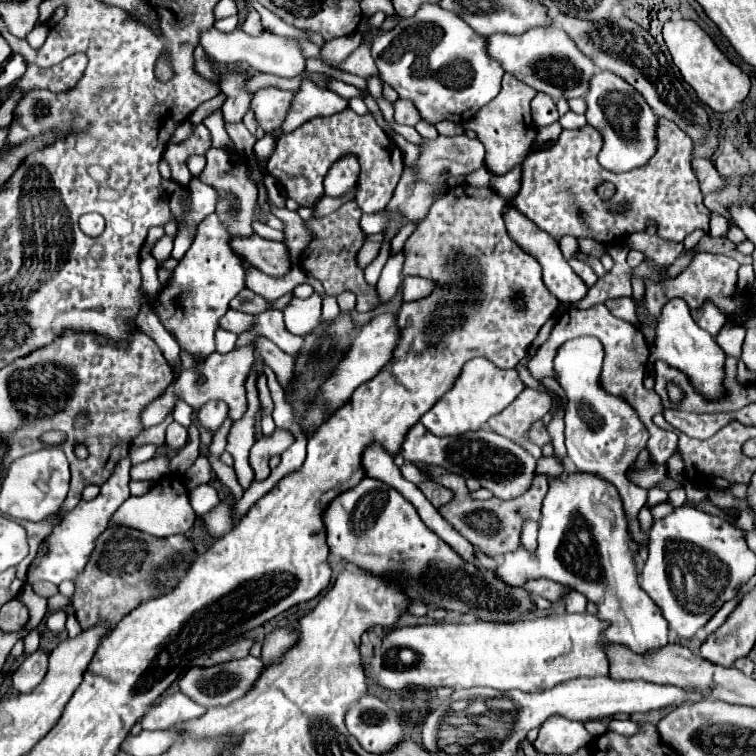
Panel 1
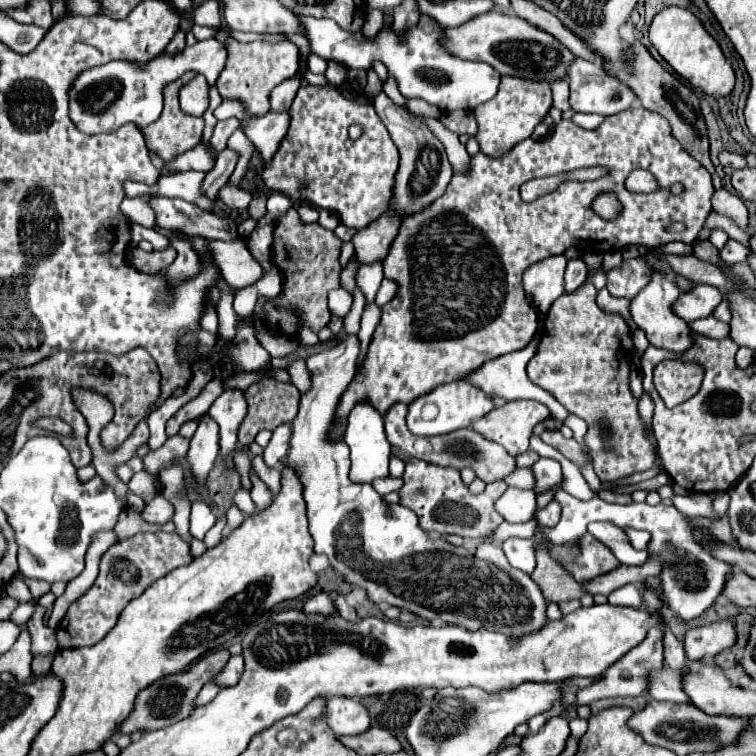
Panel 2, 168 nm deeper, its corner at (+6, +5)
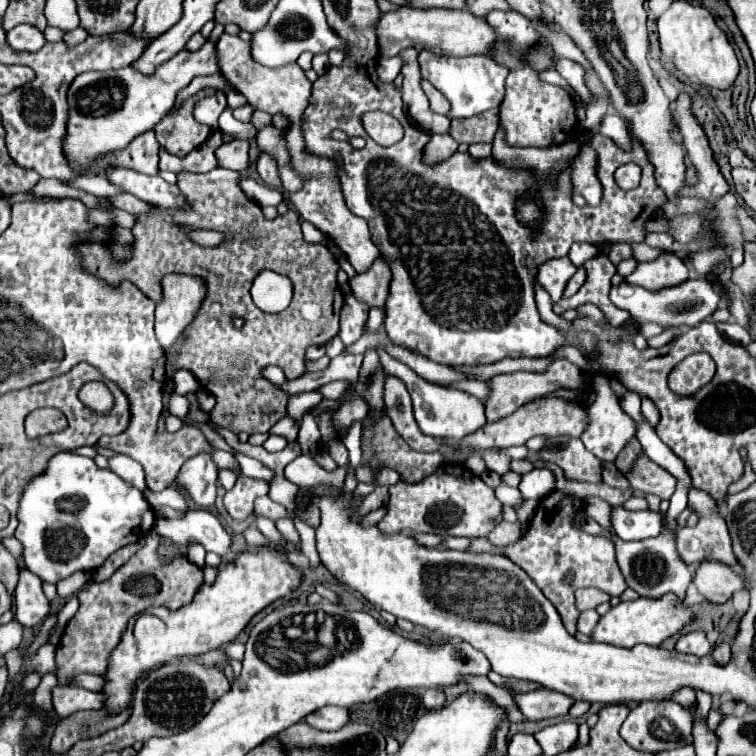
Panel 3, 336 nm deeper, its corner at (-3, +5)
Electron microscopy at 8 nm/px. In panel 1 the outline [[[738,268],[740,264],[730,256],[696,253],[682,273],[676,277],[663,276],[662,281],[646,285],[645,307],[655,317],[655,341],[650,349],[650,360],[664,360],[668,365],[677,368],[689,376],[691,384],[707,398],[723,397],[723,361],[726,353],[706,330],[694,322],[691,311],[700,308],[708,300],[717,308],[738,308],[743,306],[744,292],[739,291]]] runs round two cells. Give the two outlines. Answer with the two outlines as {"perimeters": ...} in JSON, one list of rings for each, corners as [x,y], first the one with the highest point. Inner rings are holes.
{"perimeters":[[[[704,252],[696,253],[692,263],[683,269],[678,276],[663,276],[662,281],[651,282],[645,286],[645,307],[650,315],[658,317],[663,304],[675,297],[685,300],[691,311],[700,308],[708,300],[711,300],[711,303],[714,303],[717,308],[738,308],[738,306],[743,306],[745,294],[739,291],[737,287],[738,268],[740,268],[740,264],[730,256]]],[[[672,298],[663,304],[658,317],[655,317],[655,341],[650,349],[650,360],[664,360],[668,365],[677,368],[689,376],[691,384],[697,388],[707,398],[723,397],[723,361],[726,359],[726,353],[716,343],[715,337],[712,337],[706,330],[699,328],[694,322],[691,310],[685,300],[682,298]]]]}

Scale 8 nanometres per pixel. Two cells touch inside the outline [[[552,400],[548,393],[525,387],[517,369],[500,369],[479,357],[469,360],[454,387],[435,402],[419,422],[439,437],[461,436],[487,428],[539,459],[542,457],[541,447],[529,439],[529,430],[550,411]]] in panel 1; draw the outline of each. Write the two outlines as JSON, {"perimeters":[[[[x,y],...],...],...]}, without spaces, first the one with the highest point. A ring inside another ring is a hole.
{"perimeters":[[[[474,358],[463,367],[461,376],[442,399],[435,402],[419,420],[434,436],[461,436],[470,431],[486,428],[492,416],[502,412],[525,390],[517,369],[500,369],[486,359]]],[[[525,387],[512,404],[489,418],[486,428],[539,459],[542,457],[541,447],[529,439],[529,430],[550,411],[552,400],[548,393]]]]}

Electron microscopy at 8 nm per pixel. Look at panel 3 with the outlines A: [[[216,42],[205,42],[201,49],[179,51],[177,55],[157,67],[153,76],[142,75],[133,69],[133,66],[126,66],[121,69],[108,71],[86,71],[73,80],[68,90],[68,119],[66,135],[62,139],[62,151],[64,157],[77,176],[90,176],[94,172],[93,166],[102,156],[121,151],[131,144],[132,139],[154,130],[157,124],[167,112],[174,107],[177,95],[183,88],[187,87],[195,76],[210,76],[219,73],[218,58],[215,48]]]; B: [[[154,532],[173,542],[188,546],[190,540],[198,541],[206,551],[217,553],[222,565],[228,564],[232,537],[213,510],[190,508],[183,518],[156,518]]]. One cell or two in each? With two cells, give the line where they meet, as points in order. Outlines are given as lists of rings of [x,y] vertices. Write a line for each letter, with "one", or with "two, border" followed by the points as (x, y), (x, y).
A: one
B: one

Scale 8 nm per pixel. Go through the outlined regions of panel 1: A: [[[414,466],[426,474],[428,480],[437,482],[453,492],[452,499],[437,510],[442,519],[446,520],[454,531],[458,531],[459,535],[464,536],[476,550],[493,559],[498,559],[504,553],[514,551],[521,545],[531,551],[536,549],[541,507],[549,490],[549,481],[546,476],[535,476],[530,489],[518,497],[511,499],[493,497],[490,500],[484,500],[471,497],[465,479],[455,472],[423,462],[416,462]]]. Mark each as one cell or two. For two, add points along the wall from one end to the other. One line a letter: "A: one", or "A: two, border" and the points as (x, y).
A: two, border (538, 521), (527, 519), (521, 525), (519, 537), (521, 544)

